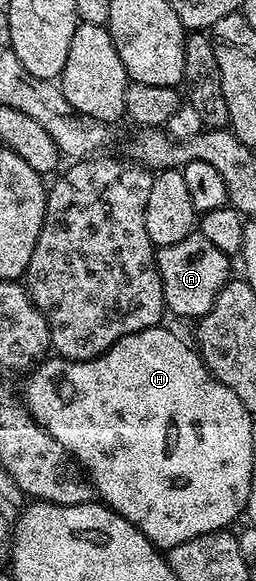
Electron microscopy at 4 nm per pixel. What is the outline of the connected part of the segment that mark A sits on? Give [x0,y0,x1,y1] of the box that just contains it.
[157,234,231,318]

